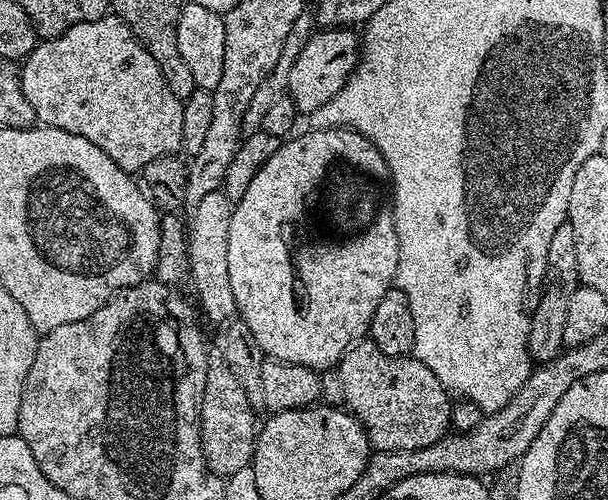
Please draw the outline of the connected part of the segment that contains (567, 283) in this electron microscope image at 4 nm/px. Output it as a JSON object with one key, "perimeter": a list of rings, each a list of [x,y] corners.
{"perimeter":[[[570,222],[557,226],[553,239],[549,241],[549,258],[547,259],[547,278],[543,292],[539,295],[539,305],[529,326],[529,342],[527,348],[531,359],[535,362],[548,362],[564,351],[565,317],[569,311],[569,301],[581,287],[579,271],[577,270],[577,234]]]}

